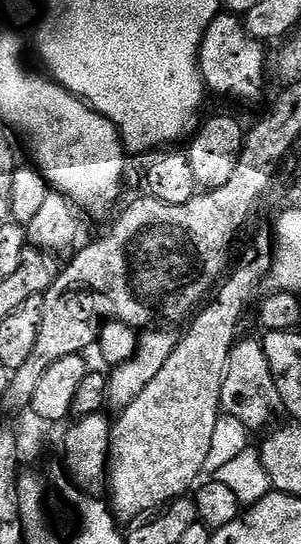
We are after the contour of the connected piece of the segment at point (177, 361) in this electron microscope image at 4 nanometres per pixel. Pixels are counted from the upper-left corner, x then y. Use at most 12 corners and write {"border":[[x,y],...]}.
{"border":[[258,232],[112,423],[131,524],[202,475],[236,329],[271,276]]}

